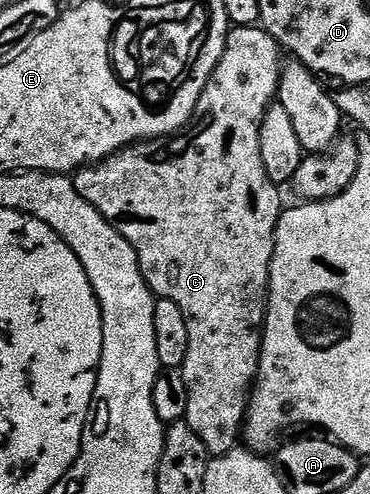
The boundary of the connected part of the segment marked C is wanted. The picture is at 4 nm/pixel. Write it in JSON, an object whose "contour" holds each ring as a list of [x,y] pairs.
{"contour":[[[233,27],[223,49],[223,57],[219,57],[219,65],[215,65],[215,73],[211,73],[211,81],[207,81],[188,127],[172,137],[142,141],[134,143],[132,147],[124,147],[109,159],[86,166],[72,176],[75,189],[79,189],[79,197],[95,205],[102,217],[108,223],[112,223],[114,229],[133,246],[139,257],[143,277],[153,290],[154,296],[175,301],[175,305],[183,309],[183,317],[187,317],[187,333],[191,336],[191,345],[183,368],[189,394],[184,422],[189,423],[191,429],[195,429],[195,433],[199,433],[199,441],[203,441],[203,445],[213,457],[225,455],[233,450],[242,438],[245,410],[249,407],[249,397],[253,384],[257,382],[257,370],[261,360],[261,336],[265,330],[265,313],[269,298],[269,266],[273,260],[273,242],[283,204],[281,195],[277,192],[280,191],[278,184],[273,183],[271,177],[267,177],[267,169],[263,169],[259,133],[267,109],[273,106],[279,95],[283,70],[281,55],[283,56],[282,48],[266,33],[264,27]]]}

